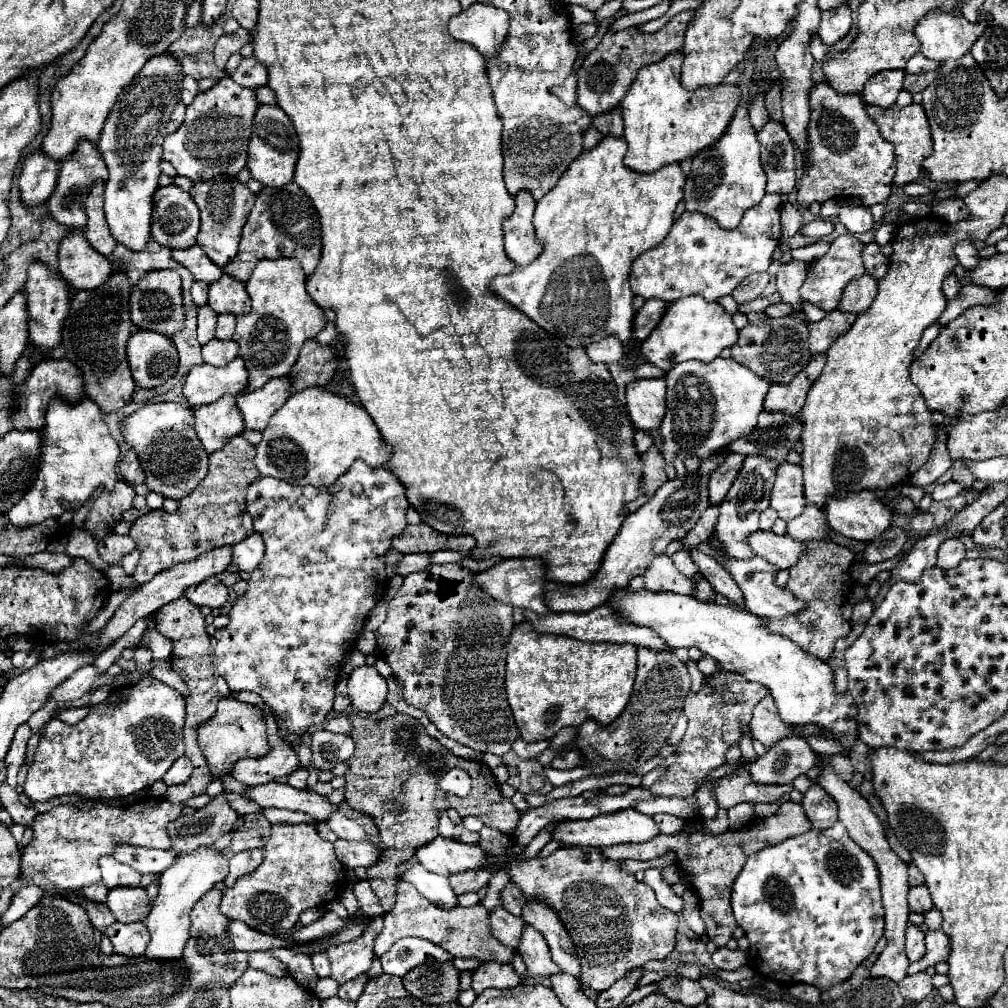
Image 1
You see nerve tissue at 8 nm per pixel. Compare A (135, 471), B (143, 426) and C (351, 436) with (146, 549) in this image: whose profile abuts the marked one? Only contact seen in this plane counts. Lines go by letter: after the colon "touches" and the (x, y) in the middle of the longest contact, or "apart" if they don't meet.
A: apart
B: touches (203, 478)
C: touches (254, 462)

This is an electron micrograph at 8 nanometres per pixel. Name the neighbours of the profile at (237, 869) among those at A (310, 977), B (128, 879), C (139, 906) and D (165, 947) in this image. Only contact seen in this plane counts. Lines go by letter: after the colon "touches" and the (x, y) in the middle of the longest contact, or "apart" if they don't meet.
A: apart
B: apart
C: apart
D: touches (228, 870)

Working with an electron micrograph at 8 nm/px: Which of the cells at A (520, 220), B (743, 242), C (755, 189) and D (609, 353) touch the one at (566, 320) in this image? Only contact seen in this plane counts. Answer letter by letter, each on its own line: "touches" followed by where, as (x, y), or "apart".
A: touches (535, 238)
B: touches (642, 253)
C: touches (683, 187)
D: touches (615, 338)

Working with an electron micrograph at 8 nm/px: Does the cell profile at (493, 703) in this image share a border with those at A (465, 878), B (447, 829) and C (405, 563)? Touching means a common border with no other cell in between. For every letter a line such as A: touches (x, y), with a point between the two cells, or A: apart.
A: apart
B: apart
C: touches (416, 571)

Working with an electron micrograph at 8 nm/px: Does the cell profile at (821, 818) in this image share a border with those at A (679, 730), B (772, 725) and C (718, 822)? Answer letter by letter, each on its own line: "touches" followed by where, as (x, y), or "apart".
A: apart
B: apart
C: apart

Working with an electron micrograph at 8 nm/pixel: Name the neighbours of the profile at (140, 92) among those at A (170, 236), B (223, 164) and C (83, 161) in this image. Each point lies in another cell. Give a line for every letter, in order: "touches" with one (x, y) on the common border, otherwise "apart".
A: touches (152, 212)
B: touches (162, 147)
C: touches (103, 162)

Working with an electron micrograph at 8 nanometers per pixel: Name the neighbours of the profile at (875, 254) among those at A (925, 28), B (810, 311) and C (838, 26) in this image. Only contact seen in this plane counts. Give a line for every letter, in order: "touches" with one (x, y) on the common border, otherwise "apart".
A: apart
B: apart
C: apart

